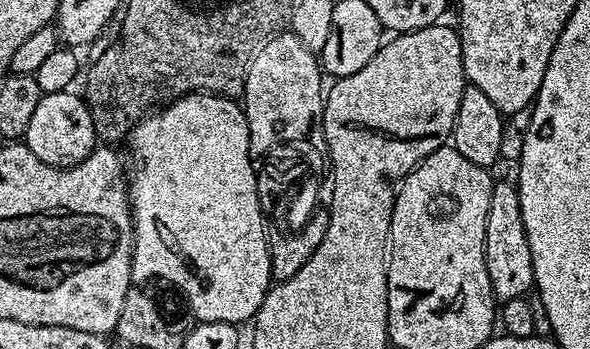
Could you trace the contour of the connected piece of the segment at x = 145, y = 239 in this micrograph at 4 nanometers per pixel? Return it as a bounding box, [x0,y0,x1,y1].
[129,92,273,326]

